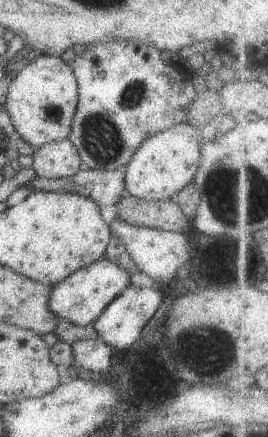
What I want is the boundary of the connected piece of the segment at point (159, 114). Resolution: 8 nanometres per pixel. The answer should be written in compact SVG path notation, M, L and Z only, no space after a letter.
M111 39L86 46L71 66L78 84L78 108L72 118L72 131L68 139L77 147L83 168L112 171L125 167L146 138L175 124L185 123L198 94L192 86L193 75L188 70L163 60L158 48L141 46L133 40Z

